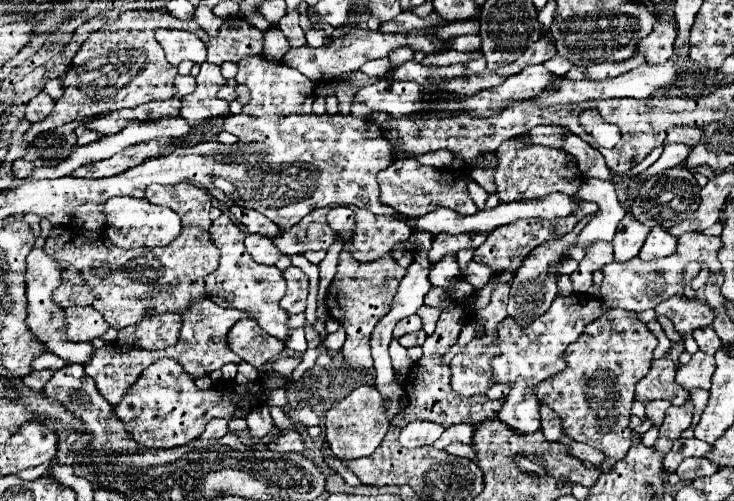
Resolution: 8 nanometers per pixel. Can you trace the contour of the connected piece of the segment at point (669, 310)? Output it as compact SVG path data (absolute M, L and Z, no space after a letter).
M672 296L670 300L660 302L656 308L656 314L662 314L672 320L678 334L686 336L694 328L708 326L714 320L714 310L708 304L686 300L684 296Z

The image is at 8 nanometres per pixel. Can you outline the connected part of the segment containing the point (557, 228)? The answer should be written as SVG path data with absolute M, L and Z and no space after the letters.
M571 214L570 216L561 218L561 223L552 223L548 220L540 220L540 218L530 218L530 220L516 220L514 224L506 224L496 228L494 232L490 232L490 236L486 238L486 242L476 248L474 252L474 260L492 268L494 272L506 272L506 270L518 270L522 266L522 260L540 244L552 240L552 238L562 238L564 234L568 234L572 228L578 223L578 219Z

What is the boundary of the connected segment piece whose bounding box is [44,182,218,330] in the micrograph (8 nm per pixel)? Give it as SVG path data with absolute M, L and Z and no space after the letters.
M190 182L174 186L152 184L146 190L146 200L172 208L180 216L182 232L170 246L122 250L106 240L104 231L103 236L96 236L82 228L66 228L64 234L46 238L44 252L62 268L62 284L52 294L58 306L94 306L110 328L122 330L144 320L146 310L154 314L182 312L206 294L204 278L218 268L218 248L214 248L208 232L212 224L208 218L212 206L210 194Z

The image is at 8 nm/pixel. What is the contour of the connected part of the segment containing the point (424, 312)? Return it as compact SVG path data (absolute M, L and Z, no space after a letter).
M422 305L416 314L422 318L422 326L426 330L426 334L430 336L436 329L436 323L440 317L441 311L438 308Z

